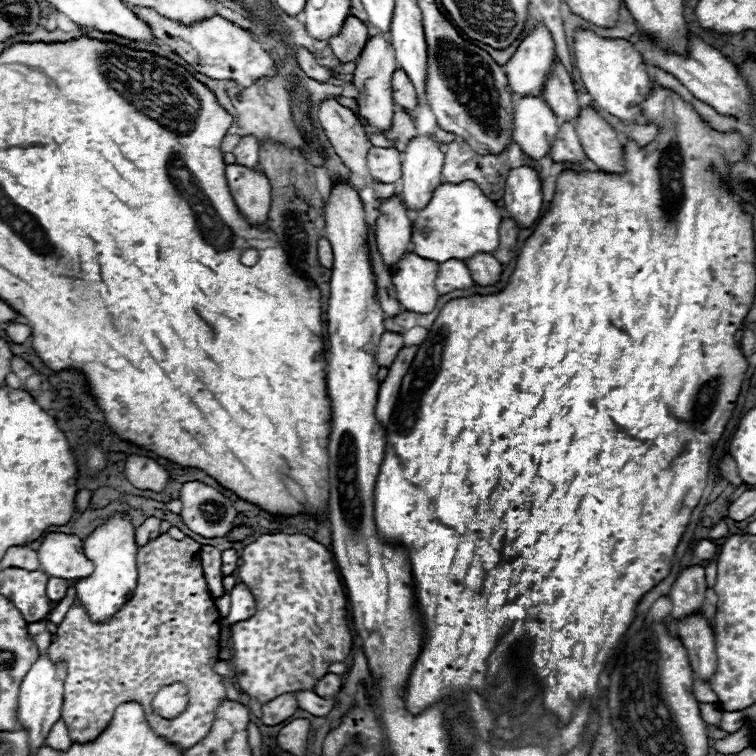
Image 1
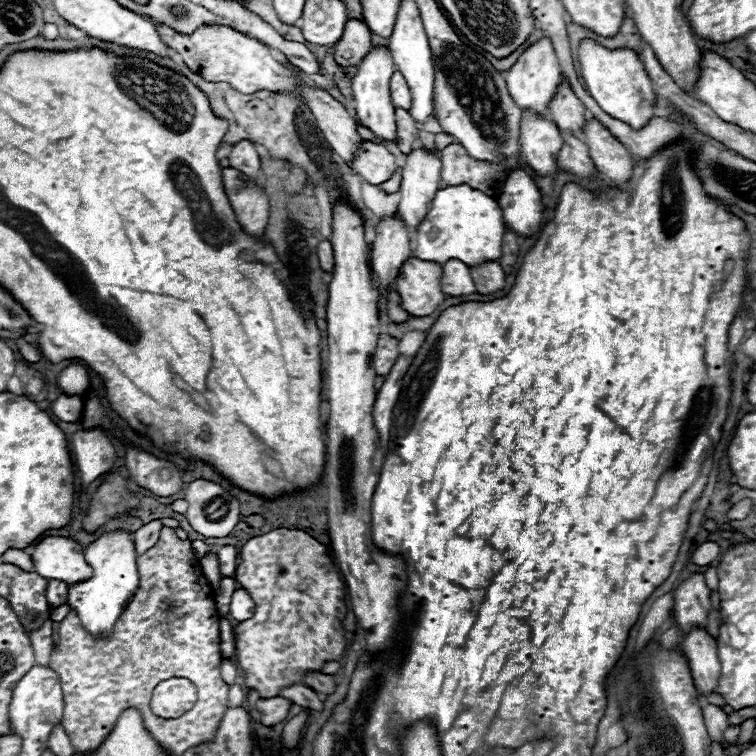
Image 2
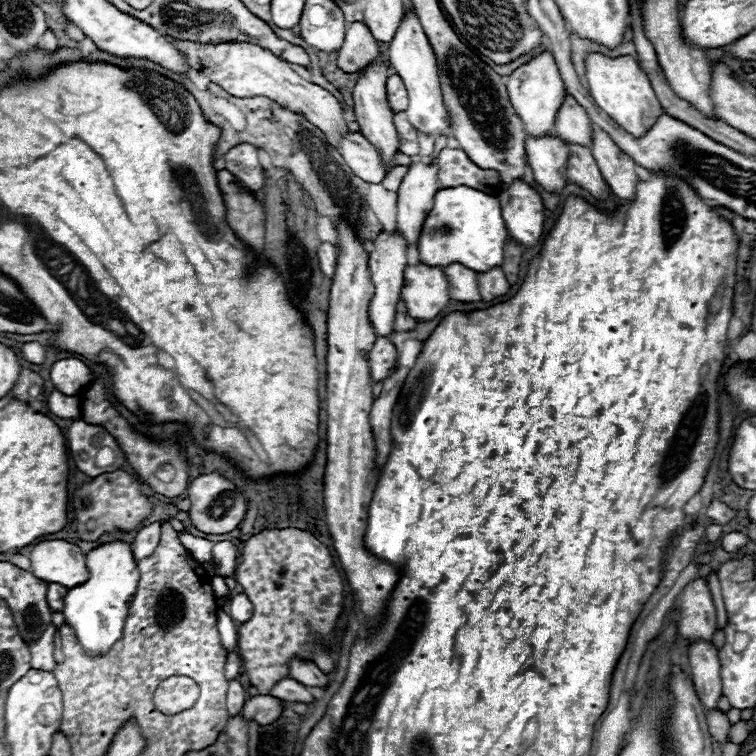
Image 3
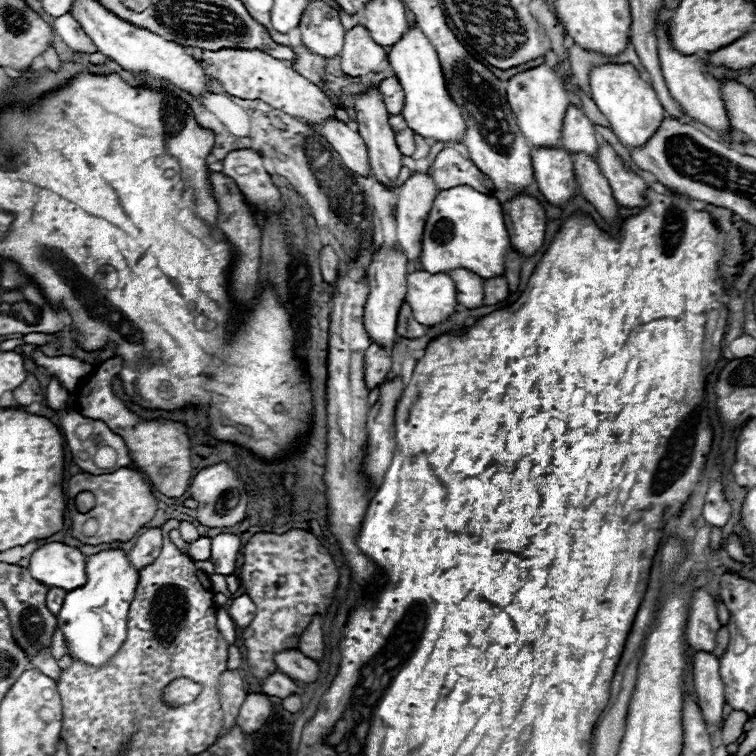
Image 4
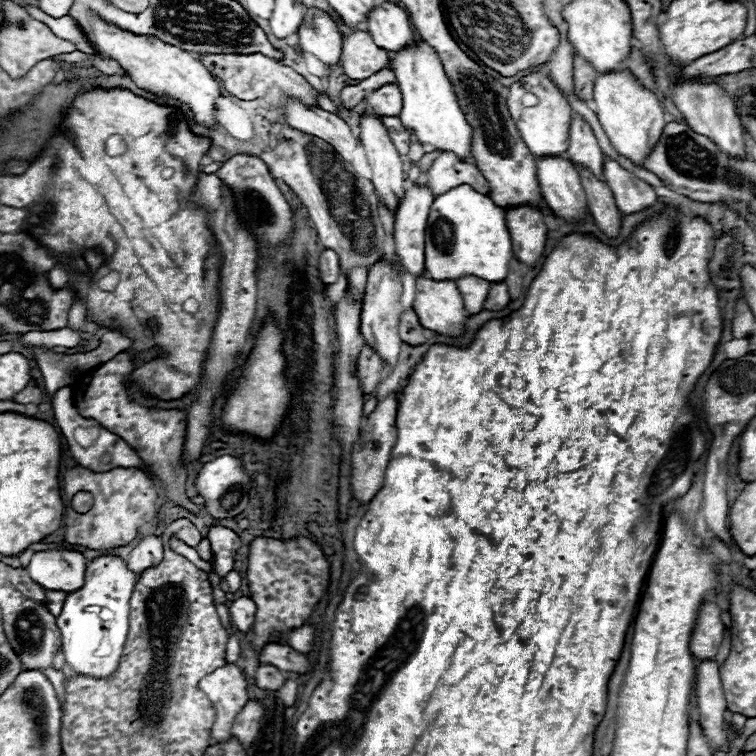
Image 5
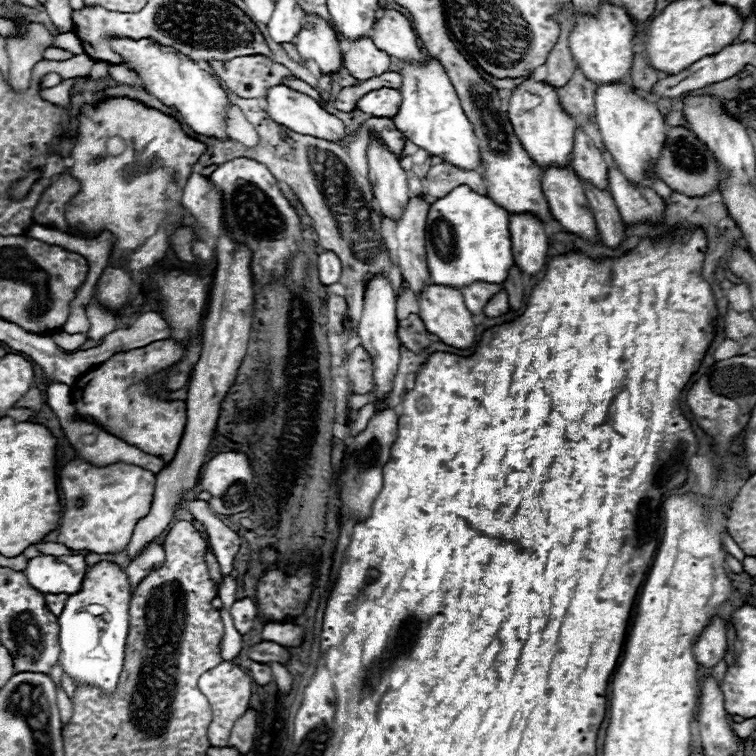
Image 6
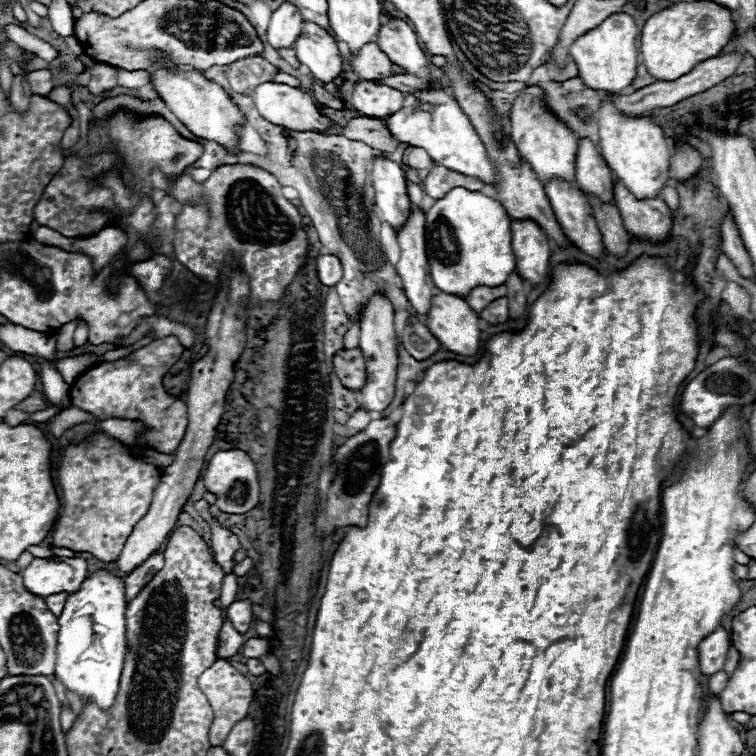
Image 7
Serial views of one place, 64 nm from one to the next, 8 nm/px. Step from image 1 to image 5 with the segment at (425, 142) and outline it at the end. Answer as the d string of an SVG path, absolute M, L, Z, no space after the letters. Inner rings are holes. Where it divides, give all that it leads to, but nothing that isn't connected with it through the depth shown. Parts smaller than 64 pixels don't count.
M426 186L406 190L394 216L394 244L404 270L412 276L424 276L424 228L434 196Z

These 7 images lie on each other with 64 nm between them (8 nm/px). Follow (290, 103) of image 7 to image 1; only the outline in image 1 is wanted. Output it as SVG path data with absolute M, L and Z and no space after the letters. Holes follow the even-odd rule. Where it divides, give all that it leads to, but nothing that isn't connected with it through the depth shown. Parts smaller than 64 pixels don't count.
M372 146L366 156L366 168L376 182L396 182L402 176L396 148Z

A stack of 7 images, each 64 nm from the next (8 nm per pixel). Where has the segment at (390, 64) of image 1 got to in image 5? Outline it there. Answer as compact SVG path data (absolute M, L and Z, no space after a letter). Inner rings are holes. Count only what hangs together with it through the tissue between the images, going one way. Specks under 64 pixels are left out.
M366 110L360 118L360 142L372 166L372 184L380 196L380 202L390 212L396 212L406 192L402 160L390 142L380 116L370 116L370 110Z

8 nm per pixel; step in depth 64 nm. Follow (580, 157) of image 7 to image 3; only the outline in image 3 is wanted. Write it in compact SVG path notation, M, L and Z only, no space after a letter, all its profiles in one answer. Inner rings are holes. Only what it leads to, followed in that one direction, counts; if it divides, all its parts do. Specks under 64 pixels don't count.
M566 94L564 98L564 104L556 116L554 130L566 144L592 144L592 122L588 120L584 108L580 108L580 104L576 104L576 100L570 94Z

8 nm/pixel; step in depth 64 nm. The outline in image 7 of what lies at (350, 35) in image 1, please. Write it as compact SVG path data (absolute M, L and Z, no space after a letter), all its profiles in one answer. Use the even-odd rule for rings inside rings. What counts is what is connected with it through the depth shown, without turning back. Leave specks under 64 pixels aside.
M372 42L360 50L358 58L352 58L352 68L358 78L364 80L382 80L384 76L392 76L392 62L380 48Z

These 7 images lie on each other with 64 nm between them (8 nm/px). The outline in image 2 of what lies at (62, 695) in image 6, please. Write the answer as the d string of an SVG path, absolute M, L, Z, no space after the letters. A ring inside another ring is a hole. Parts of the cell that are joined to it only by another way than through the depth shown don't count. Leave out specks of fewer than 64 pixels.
M46 620L40 630L30 634L30 642L32 642L38 666L48 666L50 664L50 654L52 654L52 646L54 646L52 624L54 624L52 620Z

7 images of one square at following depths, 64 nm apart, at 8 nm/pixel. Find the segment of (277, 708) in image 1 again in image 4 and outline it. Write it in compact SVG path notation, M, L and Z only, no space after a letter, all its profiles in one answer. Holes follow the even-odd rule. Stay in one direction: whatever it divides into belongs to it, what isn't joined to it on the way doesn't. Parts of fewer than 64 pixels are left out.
M248 694L236 718L236 726L244 732L244 736L250 736L252 732L258 732L262 728L262 724L268 720L270 714L272 714L272 706L266 696Z

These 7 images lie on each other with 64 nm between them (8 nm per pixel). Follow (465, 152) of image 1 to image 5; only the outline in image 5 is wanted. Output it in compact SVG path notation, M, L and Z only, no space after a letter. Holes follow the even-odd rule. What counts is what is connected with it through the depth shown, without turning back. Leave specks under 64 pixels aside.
M448 152L440 154L428 170L428 186L432 188L432 194L440 196L460 184L468 184L480 194L490 192L488 180L474 164L460 162L454 154L448 154Z

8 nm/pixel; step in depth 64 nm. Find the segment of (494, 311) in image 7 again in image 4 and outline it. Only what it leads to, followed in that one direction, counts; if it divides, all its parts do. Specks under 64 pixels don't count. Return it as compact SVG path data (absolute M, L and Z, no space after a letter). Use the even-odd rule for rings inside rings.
M504 276L484 280L484 306L504 302L508 296L510 296L510 290L508 290L508 282Z

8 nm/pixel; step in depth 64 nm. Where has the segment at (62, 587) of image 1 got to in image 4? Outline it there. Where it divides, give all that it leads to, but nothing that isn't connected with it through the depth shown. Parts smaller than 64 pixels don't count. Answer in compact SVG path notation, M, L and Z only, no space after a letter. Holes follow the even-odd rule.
M50 588L48 594L46 594L46 604L48 604L48 610L52 614L58 614L60 608L62 608L62 602L64 602L64 596L66 592L62 588Z

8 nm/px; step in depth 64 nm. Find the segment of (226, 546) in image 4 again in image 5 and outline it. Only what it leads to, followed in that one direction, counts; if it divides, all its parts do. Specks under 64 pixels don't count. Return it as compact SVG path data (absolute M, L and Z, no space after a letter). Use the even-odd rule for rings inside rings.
M218 524L218 526L212 526L208 530L208 536L206 538L212 544L216 572L224 578L228 572L234 570L234 556L236 556L236 552L242 546L240 536L236 532L232 532L230 528L224 528L224 526Z

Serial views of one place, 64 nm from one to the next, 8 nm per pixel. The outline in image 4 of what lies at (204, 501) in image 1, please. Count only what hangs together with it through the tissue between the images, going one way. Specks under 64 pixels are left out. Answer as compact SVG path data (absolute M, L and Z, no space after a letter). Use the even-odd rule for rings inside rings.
M218 462L214 466L202 468L190 482L190 494L198 500L196 518L206 526L234 526L244 518L248 506L244 496L244 482L238 478L228 462Z

